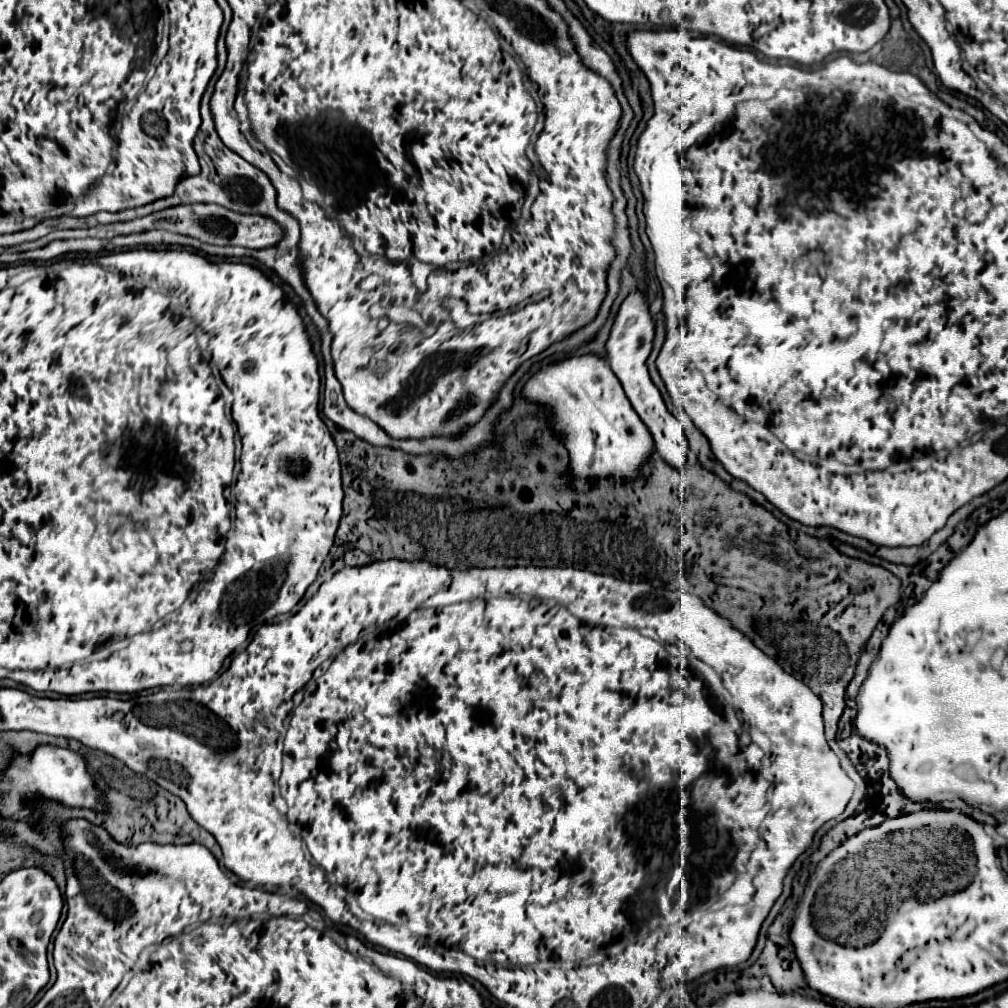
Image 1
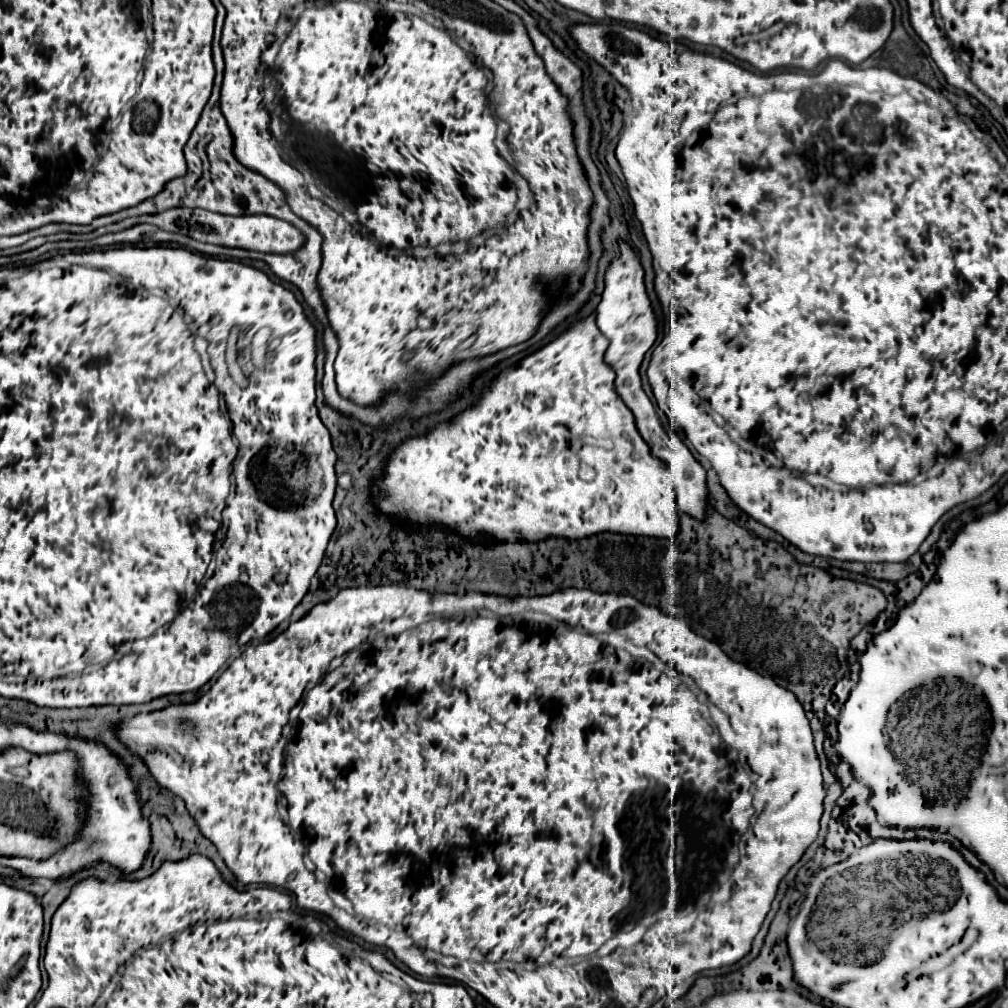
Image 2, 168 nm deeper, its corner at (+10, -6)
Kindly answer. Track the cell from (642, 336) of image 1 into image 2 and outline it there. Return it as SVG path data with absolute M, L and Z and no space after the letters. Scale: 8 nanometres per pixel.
M619 243L619 259L611 263L605 275L605 291L603 299L597 307L597 327L599 331L609 339L609 347L605 351L605 363L615 371L615 393L623 399L623 403L633 411L635 415L635 425L645 439L645 443L651 449L651 455L665 461L671 469L671 479L673 479L673 489L677 493L677 505L679 511L689 513L697 519L703 519L705 507L707 507L707 487L705 487L705 469L701 463L691 455L691 451L683 445L681 439L669 435L649 397L645 395L641 387L641 377L639 377L639 365L649 351L649 347L657 339L657 325L655 325L655 315L651 309L651 301L645 293L645 283L643 283L643 267L639 263L637 253L627 245Z

